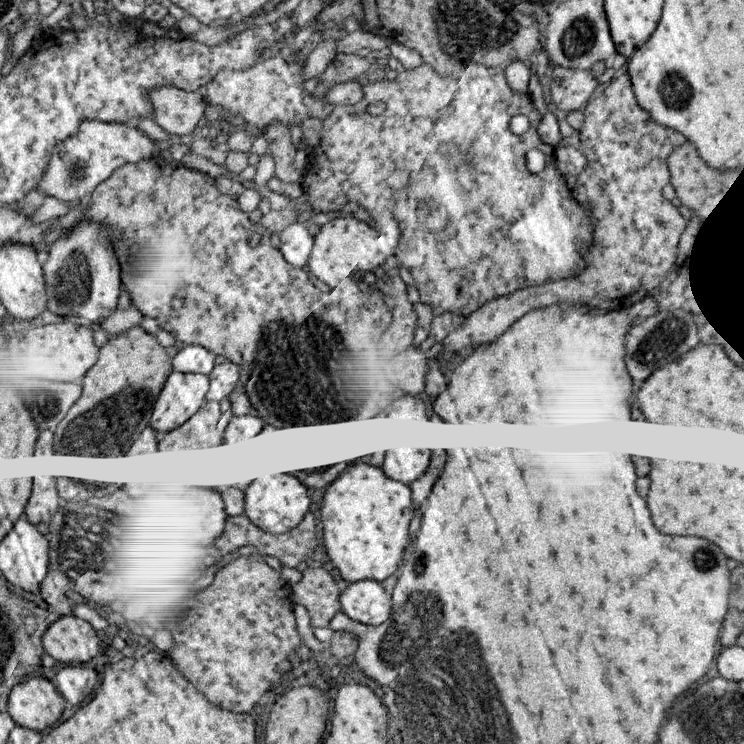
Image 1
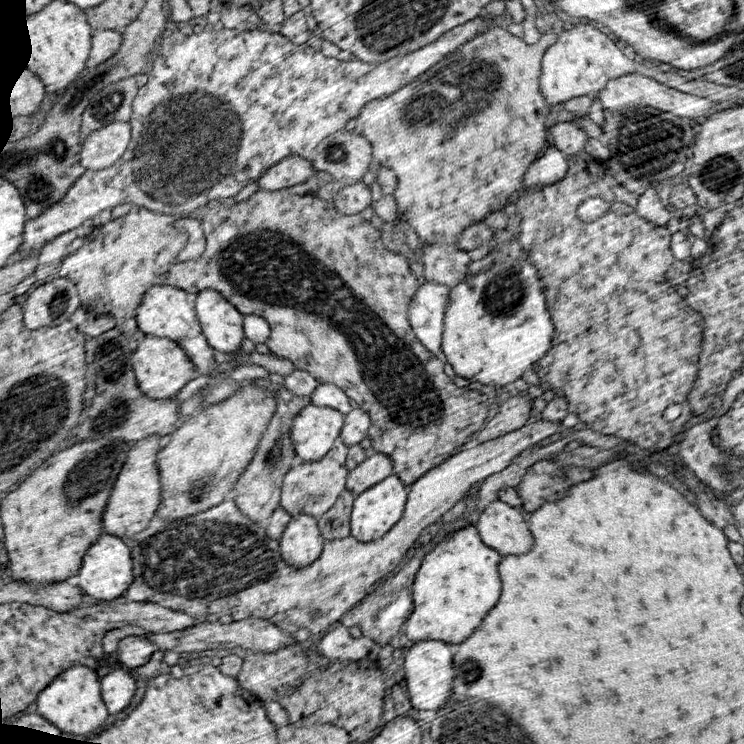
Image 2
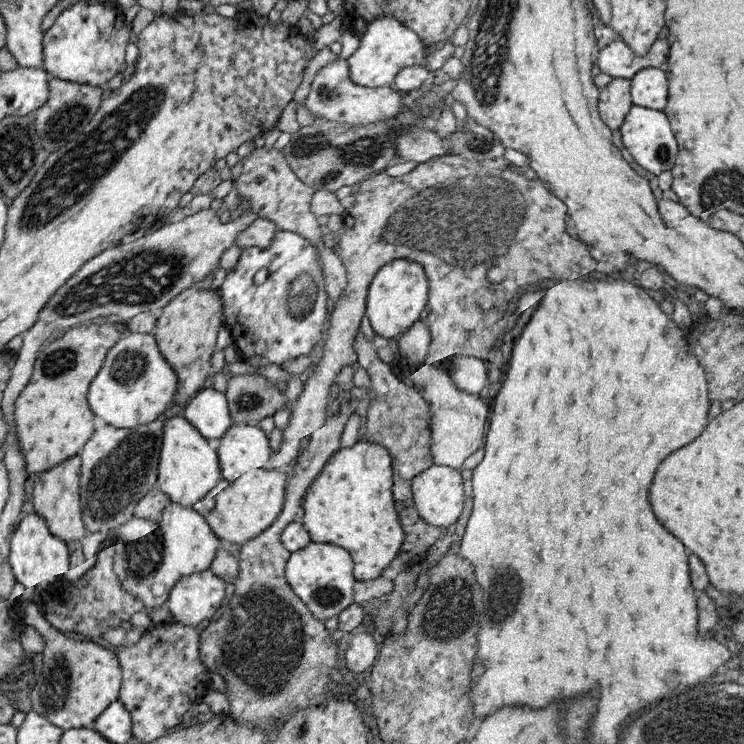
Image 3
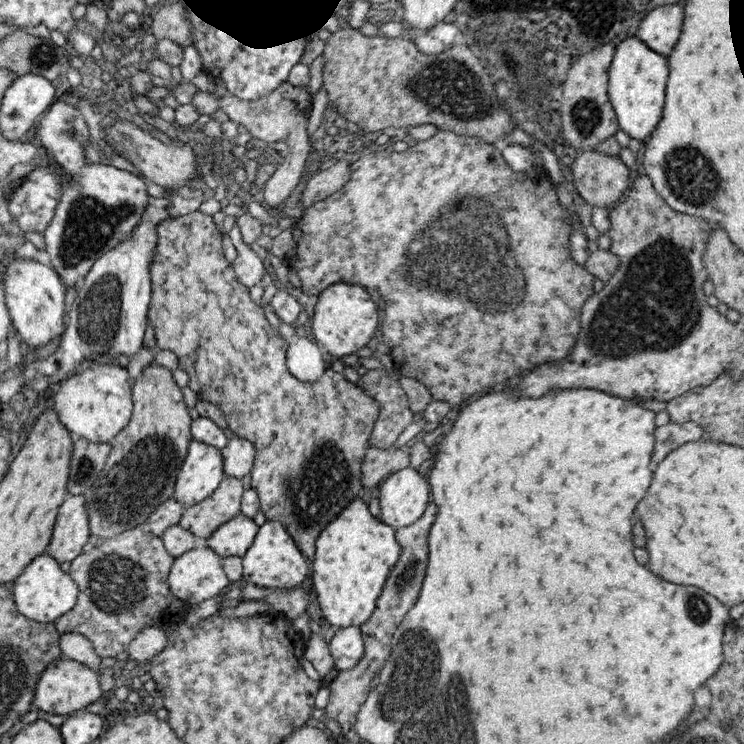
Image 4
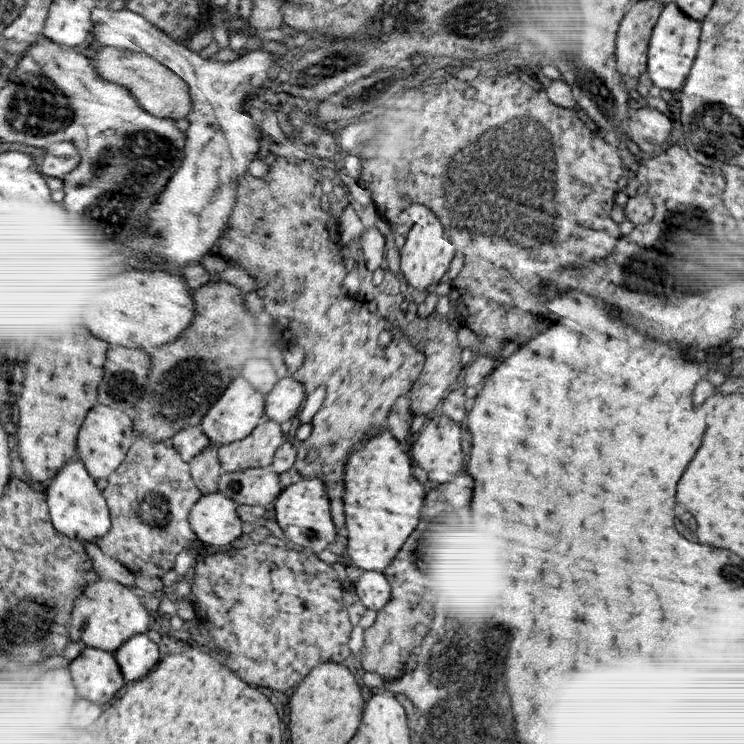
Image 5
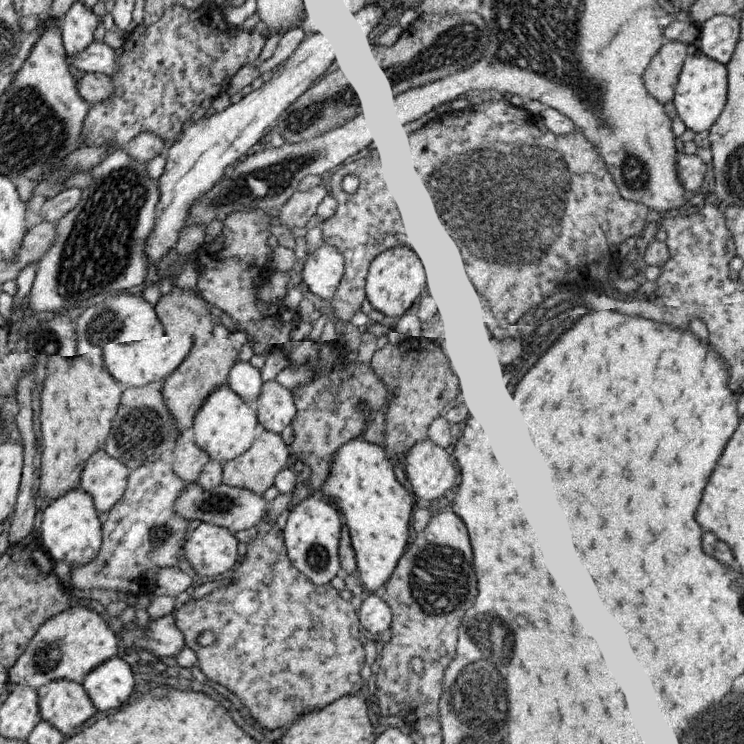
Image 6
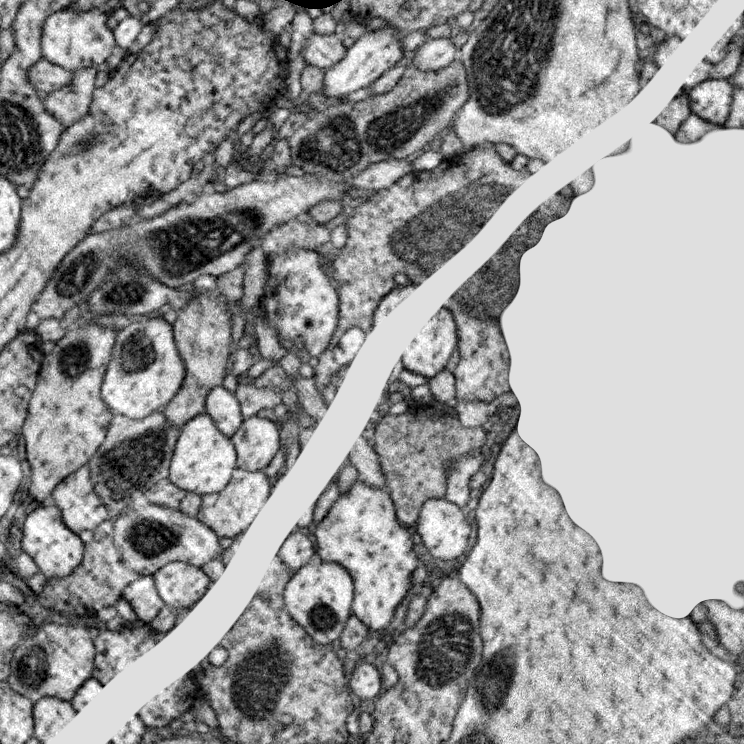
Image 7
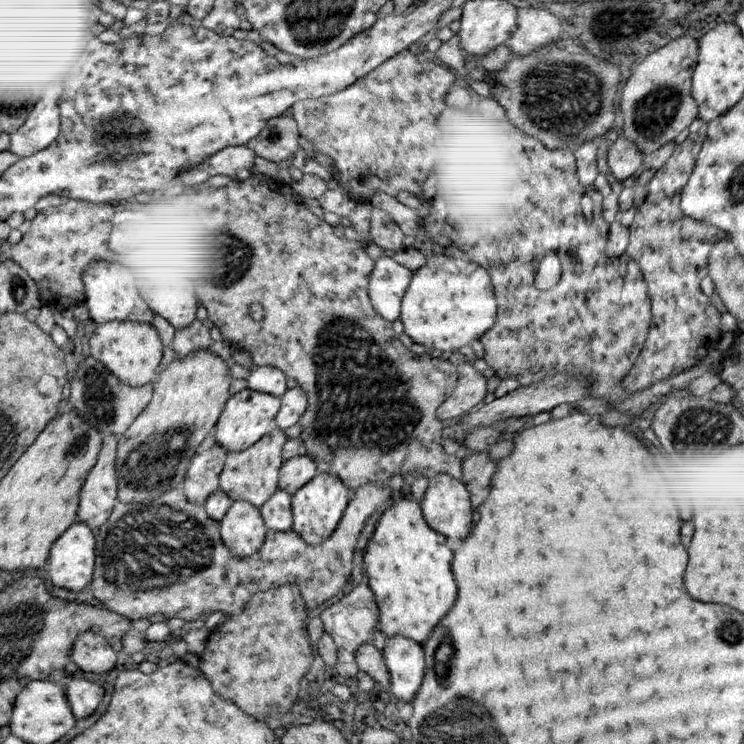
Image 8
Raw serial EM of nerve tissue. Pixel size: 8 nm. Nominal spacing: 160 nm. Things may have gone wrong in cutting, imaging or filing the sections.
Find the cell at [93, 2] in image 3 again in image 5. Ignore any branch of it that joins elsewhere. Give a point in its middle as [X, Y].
[67, 25]

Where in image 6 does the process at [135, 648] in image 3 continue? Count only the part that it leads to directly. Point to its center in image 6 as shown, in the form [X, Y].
[161, 639]

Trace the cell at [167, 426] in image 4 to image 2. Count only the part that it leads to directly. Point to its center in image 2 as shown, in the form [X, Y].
[203, 458]

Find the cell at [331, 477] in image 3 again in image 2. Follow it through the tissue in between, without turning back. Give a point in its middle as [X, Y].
[454, 583]

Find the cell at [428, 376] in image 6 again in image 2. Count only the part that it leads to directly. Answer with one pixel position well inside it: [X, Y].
[511, 415]

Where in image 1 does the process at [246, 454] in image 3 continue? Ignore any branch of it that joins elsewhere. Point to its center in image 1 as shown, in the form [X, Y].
[221, 381]

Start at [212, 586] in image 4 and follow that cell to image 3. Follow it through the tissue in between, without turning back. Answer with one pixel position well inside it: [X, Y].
[194, 597]

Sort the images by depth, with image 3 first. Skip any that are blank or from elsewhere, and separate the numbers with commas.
3, 7, 6, 5, 4, 1, 8, 2

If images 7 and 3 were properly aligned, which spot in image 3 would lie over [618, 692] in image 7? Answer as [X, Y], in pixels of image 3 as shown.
[622, 659]

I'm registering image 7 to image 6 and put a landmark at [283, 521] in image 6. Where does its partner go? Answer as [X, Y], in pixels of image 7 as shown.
[289, 578]

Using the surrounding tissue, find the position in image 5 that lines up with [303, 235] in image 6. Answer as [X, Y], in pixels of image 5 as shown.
[346, 204]

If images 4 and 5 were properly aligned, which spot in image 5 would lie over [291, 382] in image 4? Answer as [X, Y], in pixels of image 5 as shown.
[365, 329]

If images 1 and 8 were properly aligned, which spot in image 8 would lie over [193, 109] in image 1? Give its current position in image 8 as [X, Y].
[278, 129]

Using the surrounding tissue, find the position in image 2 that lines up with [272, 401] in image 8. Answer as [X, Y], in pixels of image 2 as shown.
[333, 415]

